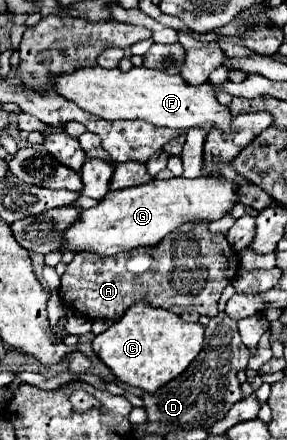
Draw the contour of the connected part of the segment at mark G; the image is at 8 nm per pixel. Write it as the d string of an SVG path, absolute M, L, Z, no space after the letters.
M135 161L115 165L109 189L111 191L95 207L83 209L79 221L67 229L65 249L115 255L137 247L151 247L183 225L199 225L221 219L239 203L241 197L239 185L225 177L171 177L167 181L159 181L151 179L145 165Z

